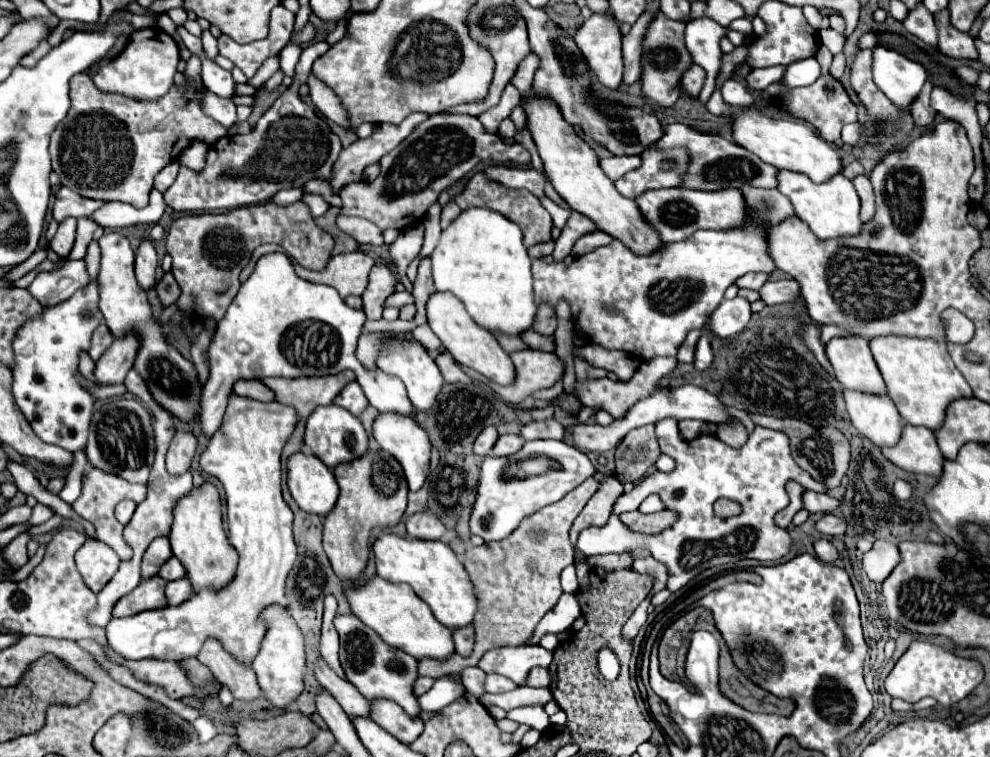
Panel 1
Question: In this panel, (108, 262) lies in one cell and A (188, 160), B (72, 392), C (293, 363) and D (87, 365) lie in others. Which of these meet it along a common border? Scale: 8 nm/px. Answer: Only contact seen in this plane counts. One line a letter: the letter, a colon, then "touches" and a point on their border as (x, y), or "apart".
A: apart
B: touches (98, 301)
C: touches (198, 402)
D: apart

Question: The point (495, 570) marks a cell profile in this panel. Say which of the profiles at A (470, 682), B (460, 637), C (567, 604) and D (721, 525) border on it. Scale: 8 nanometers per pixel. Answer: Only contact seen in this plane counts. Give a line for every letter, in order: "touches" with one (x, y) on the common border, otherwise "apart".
A: touches (467, 666)
B: touches (473, 644)
C: touches (543, 616)
D: touches (576, 550)

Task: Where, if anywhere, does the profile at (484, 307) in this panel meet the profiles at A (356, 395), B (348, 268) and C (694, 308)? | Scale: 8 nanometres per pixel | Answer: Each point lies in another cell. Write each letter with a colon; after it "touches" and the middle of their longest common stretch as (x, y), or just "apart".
A: apart
B: apart
C: touches (533, 283)

